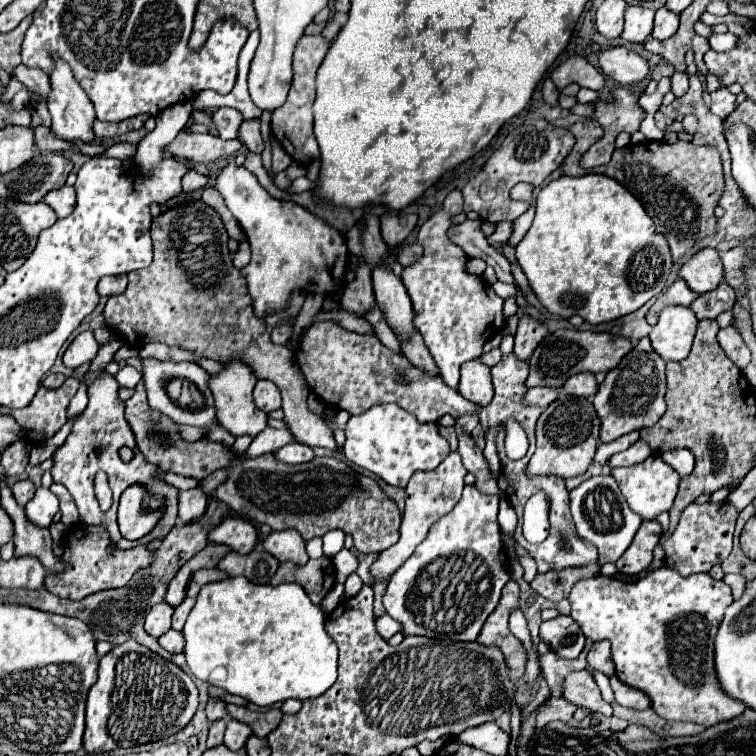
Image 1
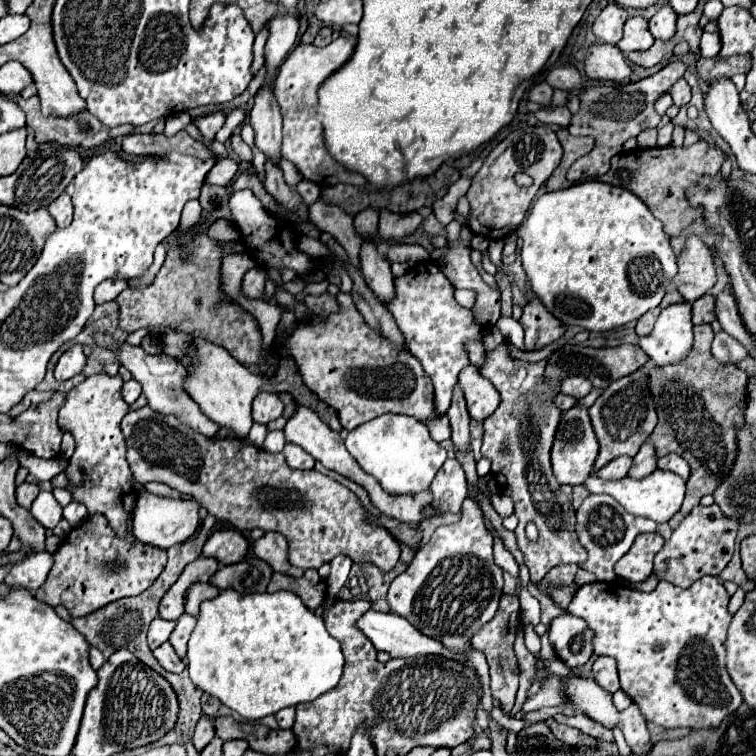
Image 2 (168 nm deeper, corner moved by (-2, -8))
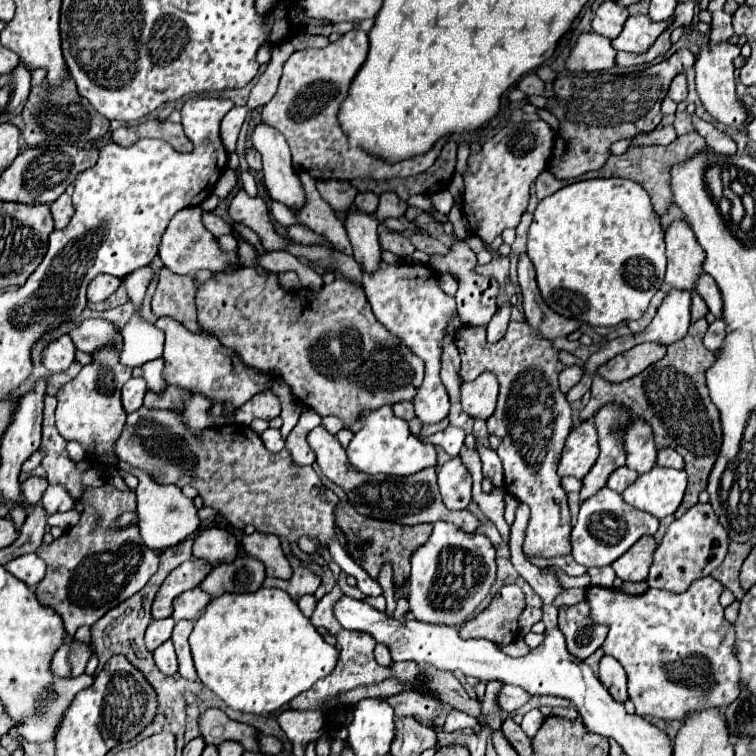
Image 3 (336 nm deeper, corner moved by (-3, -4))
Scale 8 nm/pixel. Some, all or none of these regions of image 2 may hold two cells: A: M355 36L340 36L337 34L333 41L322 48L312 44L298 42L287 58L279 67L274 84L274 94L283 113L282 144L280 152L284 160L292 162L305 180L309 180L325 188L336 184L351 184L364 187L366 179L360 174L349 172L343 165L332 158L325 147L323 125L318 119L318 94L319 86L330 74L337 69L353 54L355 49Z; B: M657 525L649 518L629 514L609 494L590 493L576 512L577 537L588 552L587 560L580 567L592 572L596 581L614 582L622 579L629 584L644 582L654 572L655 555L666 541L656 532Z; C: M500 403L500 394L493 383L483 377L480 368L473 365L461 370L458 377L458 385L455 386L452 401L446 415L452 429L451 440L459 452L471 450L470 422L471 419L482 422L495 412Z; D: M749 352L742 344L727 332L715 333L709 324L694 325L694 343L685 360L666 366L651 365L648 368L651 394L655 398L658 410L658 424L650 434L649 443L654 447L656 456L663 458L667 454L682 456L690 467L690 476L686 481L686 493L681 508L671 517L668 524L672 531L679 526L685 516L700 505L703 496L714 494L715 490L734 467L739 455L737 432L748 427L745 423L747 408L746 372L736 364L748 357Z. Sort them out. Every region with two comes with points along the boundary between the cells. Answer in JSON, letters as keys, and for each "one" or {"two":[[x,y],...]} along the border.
{"A":"one","B":{"two":[[655,531],[639,534],[629,550],[617,561],[613,568],[614,574],[618,579]]},"C":{"two":[[458,384],[463,393],[468,415],[472,418]]},"D":{"two":[[716,333],[711,343],[711,353],[722,363],[726,362],[735,365]]}}

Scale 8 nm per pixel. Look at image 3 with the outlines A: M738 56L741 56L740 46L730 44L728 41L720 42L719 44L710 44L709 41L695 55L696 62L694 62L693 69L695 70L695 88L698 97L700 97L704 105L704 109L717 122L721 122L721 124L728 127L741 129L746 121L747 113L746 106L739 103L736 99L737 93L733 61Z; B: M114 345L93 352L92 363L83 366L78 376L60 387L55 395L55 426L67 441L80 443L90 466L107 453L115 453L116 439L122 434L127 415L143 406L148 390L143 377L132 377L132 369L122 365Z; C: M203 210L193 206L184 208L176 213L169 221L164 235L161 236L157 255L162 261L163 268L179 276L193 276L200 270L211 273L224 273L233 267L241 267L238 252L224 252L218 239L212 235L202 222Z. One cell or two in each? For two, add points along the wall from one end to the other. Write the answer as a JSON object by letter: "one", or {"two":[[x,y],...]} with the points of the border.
{"A":"one","B":{"two":[[132,377],[121,387],[120,391],[121,406],[126,415]]},"C":"one"}

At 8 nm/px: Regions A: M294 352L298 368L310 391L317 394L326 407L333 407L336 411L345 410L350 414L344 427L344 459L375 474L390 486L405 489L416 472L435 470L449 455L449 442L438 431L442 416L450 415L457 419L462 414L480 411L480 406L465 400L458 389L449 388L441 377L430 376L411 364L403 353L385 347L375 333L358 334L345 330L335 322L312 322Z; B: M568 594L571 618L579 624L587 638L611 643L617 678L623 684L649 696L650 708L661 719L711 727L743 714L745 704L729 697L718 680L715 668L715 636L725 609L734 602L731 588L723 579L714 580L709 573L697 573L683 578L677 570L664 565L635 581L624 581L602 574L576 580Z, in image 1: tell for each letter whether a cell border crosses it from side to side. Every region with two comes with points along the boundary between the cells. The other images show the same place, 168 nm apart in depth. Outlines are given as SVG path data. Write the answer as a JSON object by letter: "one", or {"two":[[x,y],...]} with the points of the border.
{"A":{"two":[[350,416],[361,413],[375,404],[393,402],[410,411],[422,422],[438,423]]},"B":"one"}

